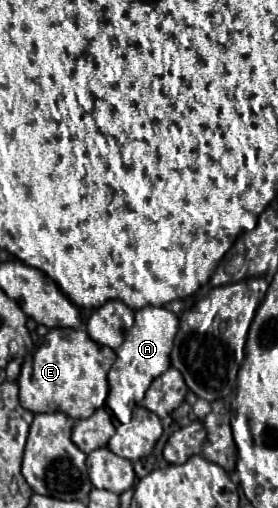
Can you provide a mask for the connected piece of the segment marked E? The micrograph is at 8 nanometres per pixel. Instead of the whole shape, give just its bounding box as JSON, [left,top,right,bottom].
[18,328,116,418]

